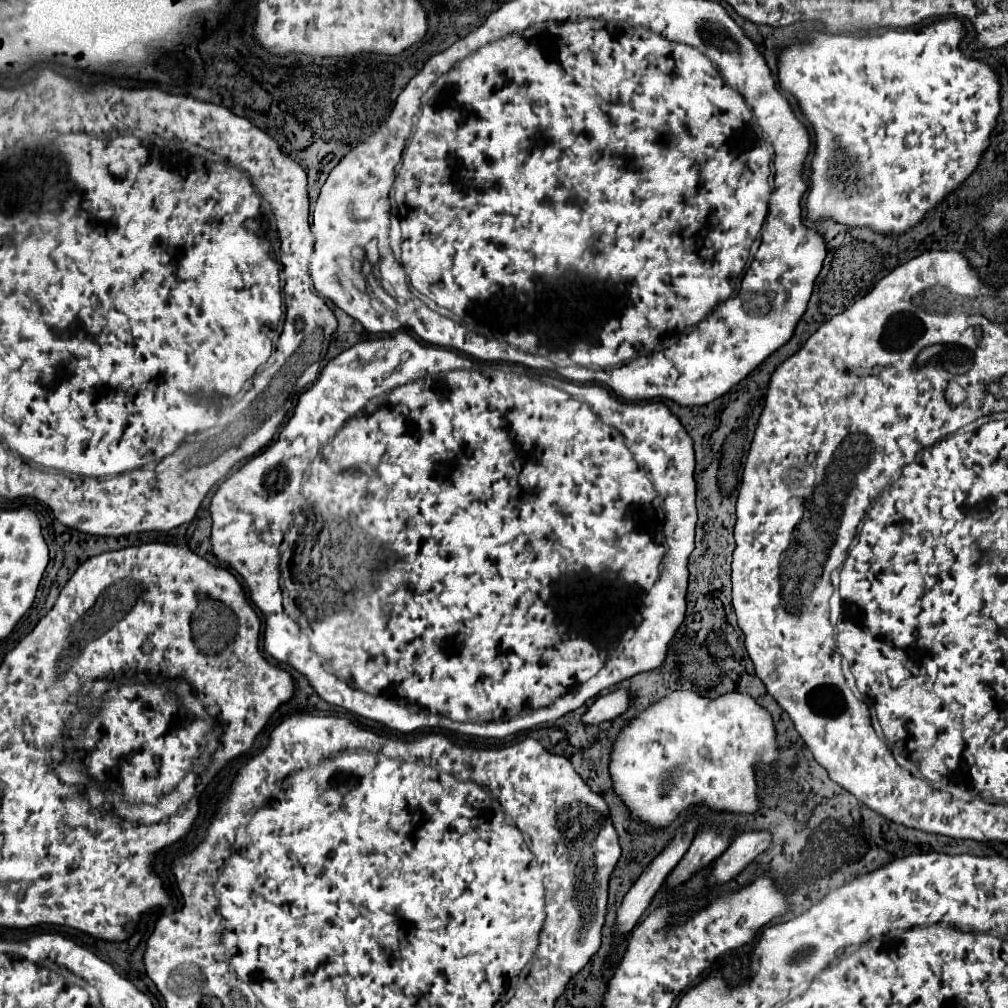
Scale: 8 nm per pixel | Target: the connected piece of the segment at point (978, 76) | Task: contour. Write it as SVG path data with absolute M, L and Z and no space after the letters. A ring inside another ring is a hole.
M956 18L938 20L930 26L924 26L918 30L886 30L882 34L874 36L852 36L852 34L812 34L812 40L806 44L794 44L782 50L778 60L778 80L780 86L788 92L792 92L798 98L798 104L804 112L804 116L810 120L816 132L816 150L812 158L812 188L806 200L808 218L830 218L840 224L848 226L868 226L874 232L880 234L900 234L908 230L910 226L916 226L922 216L932 210L948 192L952 192L964 178L968 178L974 168L978 166L978 160L982 152L988 146L990 132L996 126L996 118L1000 114L1000 84L998 76L992 72L988 64L982 64L974 58L964 56L960 50L960 40L964 38L964 26ZM848 162L856 162L856 170L850 178L842 180L844 170L848 168Z

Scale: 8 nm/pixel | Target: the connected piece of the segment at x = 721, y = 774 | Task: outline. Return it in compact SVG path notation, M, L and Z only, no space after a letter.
M676 690L644 710L636 720L620 732L614 742L610 776L614 780L616 794L632 810L634 818L650 822L650 826L668 826L682 810L692 804L706 804L716 810L746 812L752 814L760 808L760 798L756 792L754 766L774 764L778 760L778 746L772 716L756 704L754 698L730 692L716 700L704 698L696 692Z

